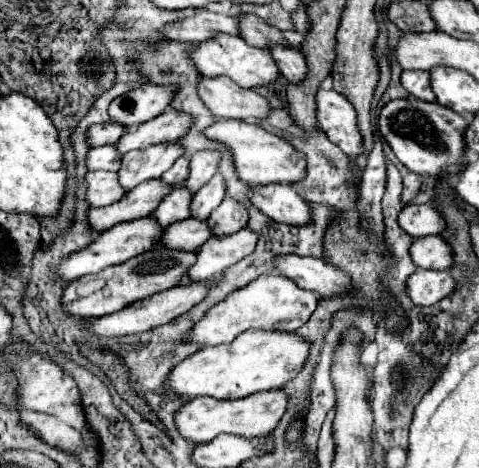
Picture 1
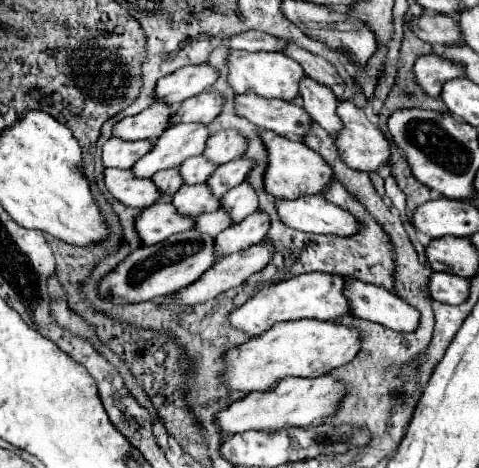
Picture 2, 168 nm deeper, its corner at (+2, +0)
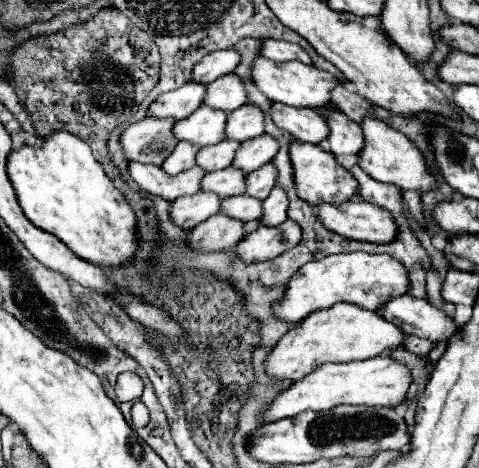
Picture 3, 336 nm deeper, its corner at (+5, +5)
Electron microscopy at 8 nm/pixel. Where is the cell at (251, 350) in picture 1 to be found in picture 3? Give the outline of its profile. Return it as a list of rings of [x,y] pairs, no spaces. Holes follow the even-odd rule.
[[[335,304],[333,308],[327,310],[319,310],[313,312],[311,316],[307,316],[305,320],[299,322],[299,326],[295,326],[293,330],[289,330],[277,344],[275,350],[271,350],[265,368],[271,376],[281,378],[281,380],[301,380],[301,376],[305,376],[305,372],[311,372],[313,368],[319,368],[321,364],[327,362],[349,362],[349,360],[365,360],[365,358],[373,358],[373,356],[381,356],[387,354],[395,348],[403,348],[407,340],[407,334],[397,328],[393,322],[385,320],[381,314],[365,310],[357,304]]]

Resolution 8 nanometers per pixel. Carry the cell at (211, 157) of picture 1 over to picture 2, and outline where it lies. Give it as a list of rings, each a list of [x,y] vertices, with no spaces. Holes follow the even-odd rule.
[[[222,131],[216,135],[210,135],[206,141],[206,149],[204,149],[204,157],[208,157],[214,165],[222,165],[228,163],[232,159],[242,157],[242,153],[246,151],[246,139],[236,133],[236,131]]]

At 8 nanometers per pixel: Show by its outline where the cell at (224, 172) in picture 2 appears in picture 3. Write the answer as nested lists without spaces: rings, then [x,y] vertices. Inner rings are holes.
[[[269,134],[255,136],[253,140],[245,140],[245,144],[241,144],[241,148],[235,154],[233,168],[239,168],[245,174],[249,174],[261,168],[263,164],[271,162],[277,152],[279,152],[279,142],[273,136]]]

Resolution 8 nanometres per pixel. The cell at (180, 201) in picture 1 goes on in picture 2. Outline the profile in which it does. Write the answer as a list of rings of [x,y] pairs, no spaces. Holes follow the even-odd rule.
[[[182,185],[174,197],[172,205],[180,215],[200,215],[206,211],[216,211],[220,207],[220,199],[212,197],[206,185]]]

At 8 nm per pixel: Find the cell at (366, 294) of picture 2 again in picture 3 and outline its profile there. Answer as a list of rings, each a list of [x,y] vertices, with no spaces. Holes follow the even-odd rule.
[[[409,294],[393,298],[379,310],[379,314],[407,334],[433,342],[447,342],[459,332],[459,324],[451,316],[431,306],[429,300],[419,300]]]

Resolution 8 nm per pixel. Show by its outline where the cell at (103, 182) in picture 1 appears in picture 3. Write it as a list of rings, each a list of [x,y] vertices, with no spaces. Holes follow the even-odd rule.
[[[131,162],[129,174],[143,192],[159,194],[165,200],[173,202],[185,194],[197,194],[197,190],[201,190],[201,176],[205,176],[207,172],[203,168],[193,166],[191,170],[185,170],[177,176],[169,176],[155,164]]]

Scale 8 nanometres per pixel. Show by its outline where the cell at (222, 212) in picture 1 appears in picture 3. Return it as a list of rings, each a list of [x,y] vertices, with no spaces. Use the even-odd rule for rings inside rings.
[[[269,162],[247,176],[247,190],[245,192],[249,196],[265,200],[265,196],[269,196],[275,182],[277,182],[277,168],[275,168],[275,164]]]

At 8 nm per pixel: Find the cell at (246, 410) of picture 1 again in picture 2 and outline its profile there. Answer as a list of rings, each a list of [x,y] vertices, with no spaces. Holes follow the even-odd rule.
[[[286,377],[274,389],[268,391],[252,391],[246,397],[232,401],[228,407],[220,409],[214,415],[214,425],[222,435],[236,435],[242,431],[276,431],[286,427],[300,427],[308,429],[310,425],[318,423],[324,415],[332,413],[336,403],[346,395],[344,383],[334,381],[332,377],[314,377],[314,379],[300,379],[300,377]]]

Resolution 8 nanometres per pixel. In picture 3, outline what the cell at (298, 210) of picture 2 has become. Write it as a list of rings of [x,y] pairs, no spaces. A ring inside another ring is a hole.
[[[351,200],[339,206],[319,204],[317,208],[319,220],[329,230],[339,232],[345,238],[373,244],[389,244],[399,234],[399,228],[391,212],[363,200]]]

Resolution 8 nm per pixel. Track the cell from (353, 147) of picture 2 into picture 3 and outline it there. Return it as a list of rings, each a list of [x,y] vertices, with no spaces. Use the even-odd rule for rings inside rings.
[[[365,118],[361,128],[365,134],[365,148],[359,154],[359,164],[371,178],[385,184],[395,184],[401,190],[429,192],[437,188],[437,178],[431,174],[425,156],[405,134],[393,130],[391,126],[387,126],[383,120],[377,118]]]

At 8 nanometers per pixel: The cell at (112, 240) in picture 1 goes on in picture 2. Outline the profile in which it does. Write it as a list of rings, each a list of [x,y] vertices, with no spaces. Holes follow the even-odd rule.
[[[158,201],[156,205],[142,209],[142,213],[136,217],[134,229],[140,237],[140,243],[146,247],[146,245],[156,245],[168,239],[170,235],[188,231],[192,229],[192,225],[194,225],[192,217],[182,217],[170,203]]]

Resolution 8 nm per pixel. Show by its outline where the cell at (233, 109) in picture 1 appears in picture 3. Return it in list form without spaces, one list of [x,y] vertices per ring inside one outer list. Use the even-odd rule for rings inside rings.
[[[275,102],[271,106],[271,118],[299,142],[319,144],[329,136],[325,116],[313,108],[293,108]]]

